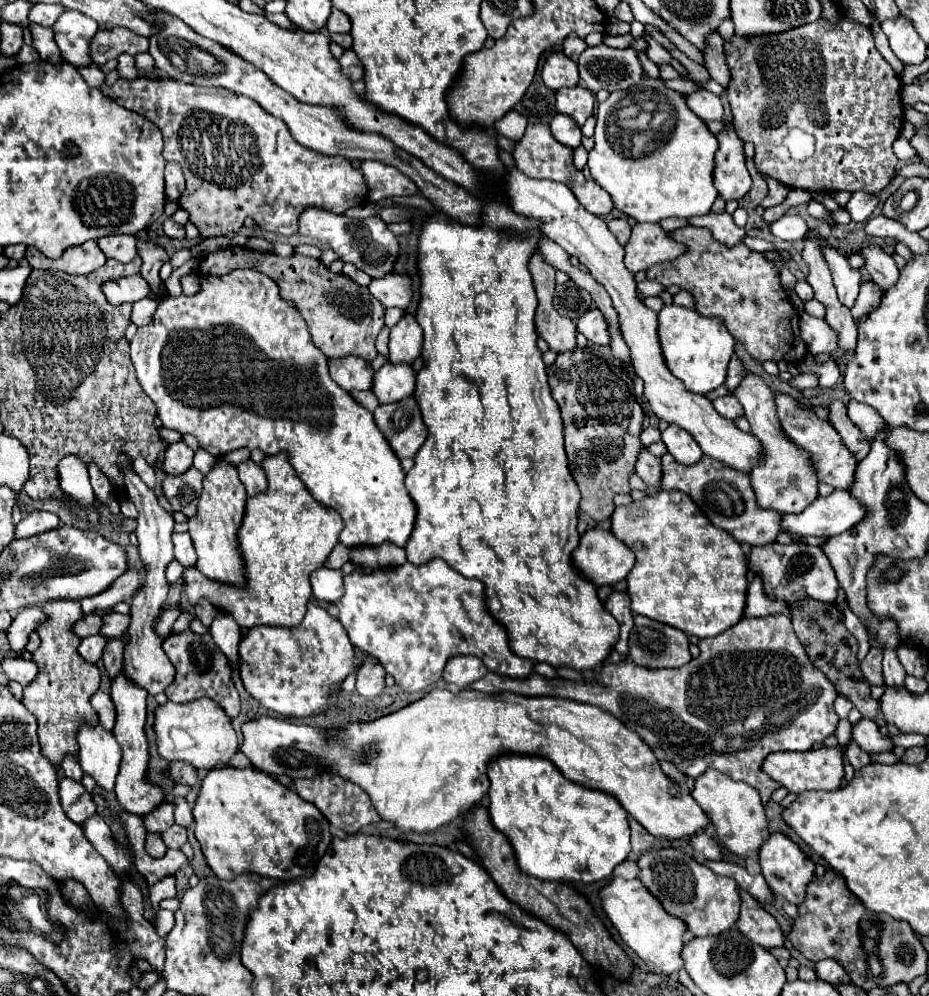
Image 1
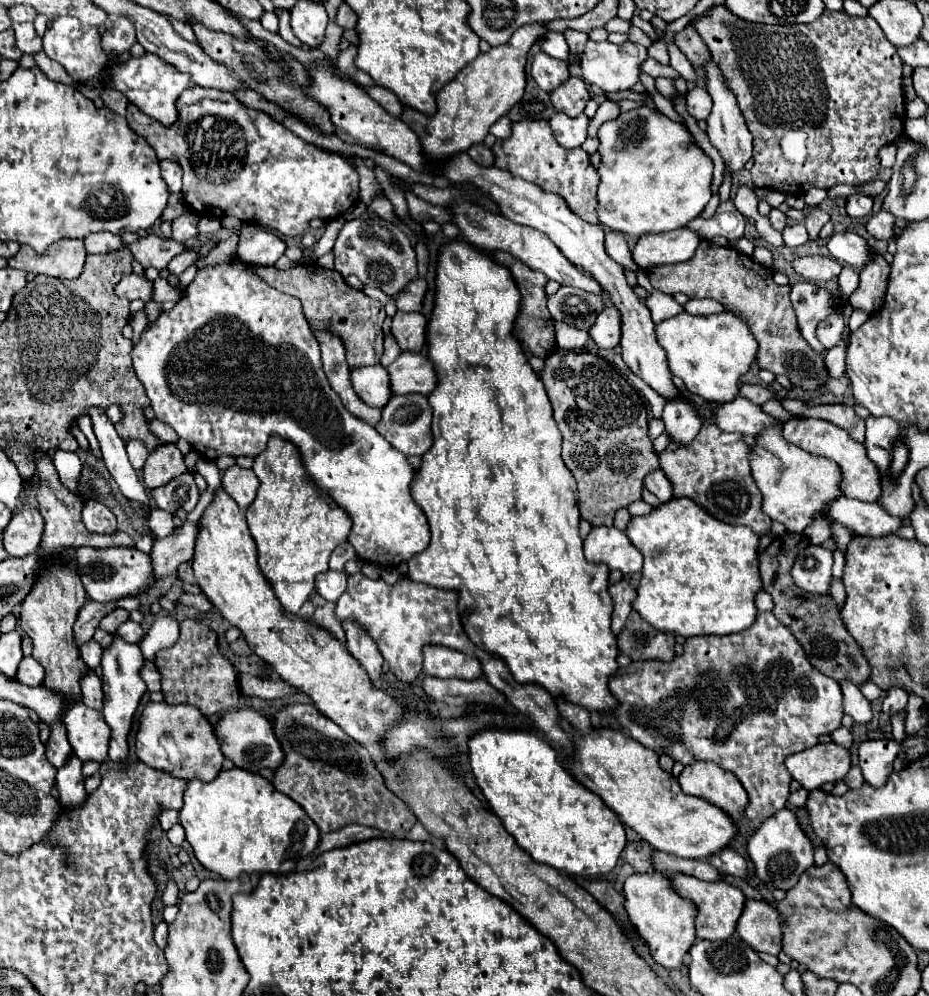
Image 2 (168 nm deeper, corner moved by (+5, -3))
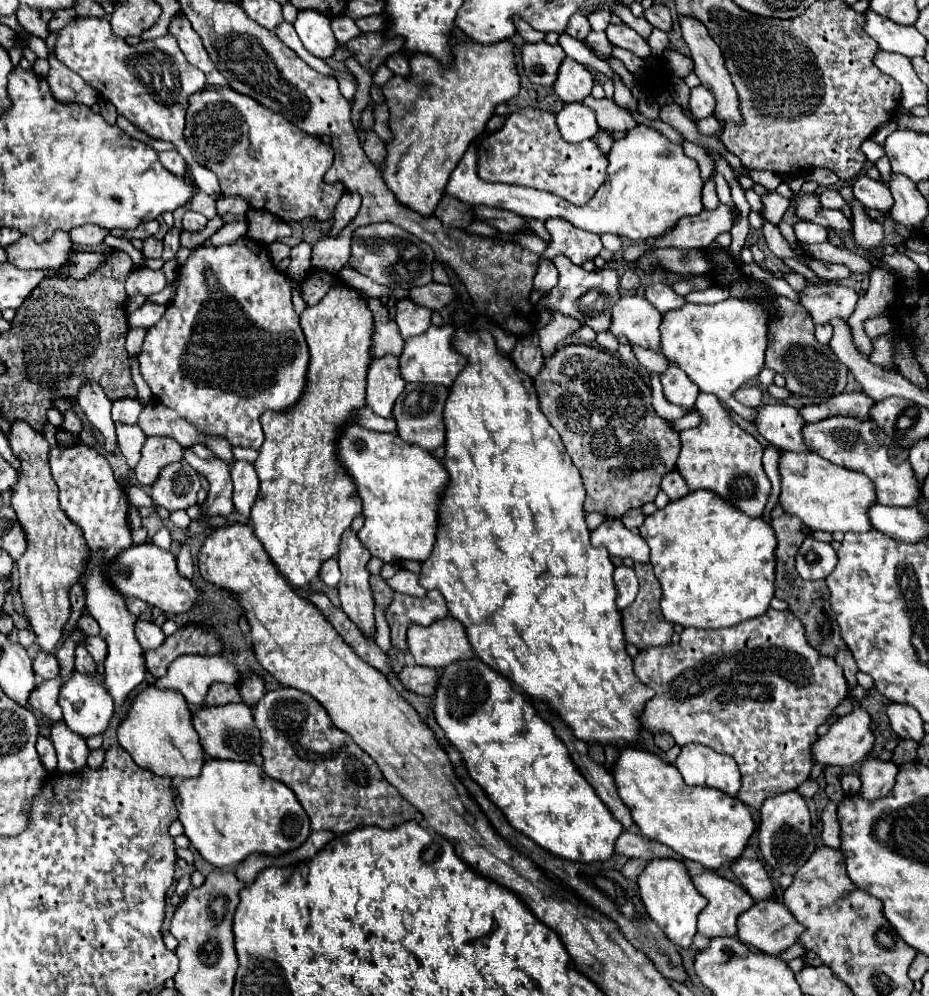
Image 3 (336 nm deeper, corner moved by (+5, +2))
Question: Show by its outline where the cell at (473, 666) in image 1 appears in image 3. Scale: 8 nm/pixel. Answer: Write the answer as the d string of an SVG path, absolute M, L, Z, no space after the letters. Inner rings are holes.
M451 615L435 619L427 627L411 623L407 629L407 651L415 657L417 665L435 669L473 655L463 623Z

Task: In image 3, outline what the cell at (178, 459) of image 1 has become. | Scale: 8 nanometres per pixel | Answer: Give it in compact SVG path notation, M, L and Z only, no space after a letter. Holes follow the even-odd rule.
M147 437L143 449L141 449L141 461L135 467L135 477L141 485L149 487L157 479L159 469L163 469L169 463L183 459L183 447L173 437Z

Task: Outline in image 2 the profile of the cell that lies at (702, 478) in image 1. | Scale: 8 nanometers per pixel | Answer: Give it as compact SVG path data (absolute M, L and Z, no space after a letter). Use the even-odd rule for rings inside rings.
M709 422L697 434L693 446L667 446L659 454L659 464L673 484L673 496L691 498L725 524L749 526L759 538L773 536L771 518L761 510L761 492L751 476L749 446L741 440L741 434L725 434L717 430L715 422Z

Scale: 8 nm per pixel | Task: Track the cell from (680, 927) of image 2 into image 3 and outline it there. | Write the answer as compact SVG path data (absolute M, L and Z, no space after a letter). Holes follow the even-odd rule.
M653 859L647 863L643 873L639 875L639 891L645 903L647 913L661 925L665 935L679 947L689 947L693 935L697 933L697 915L705 909L707 899L695 889L687 867L683 861L677 859Z

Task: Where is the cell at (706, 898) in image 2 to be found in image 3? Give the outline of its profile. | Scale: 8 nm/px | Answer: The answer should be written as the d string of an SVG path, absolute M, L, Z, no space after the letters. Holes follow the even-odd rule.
M713 871L693 877L697 891L709 901L699 913L699 933L713 937L733 937L737 933L737 917L753 905L749 893Z

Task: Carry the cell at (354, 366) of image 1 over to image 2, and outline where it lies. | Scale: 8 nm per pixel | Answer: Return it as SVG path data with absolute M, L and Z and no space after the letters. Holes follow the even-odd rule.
M361 366L351 368L351 384L357 396L375 408L385 406L389 402L389 376L385 374L383 366Z

